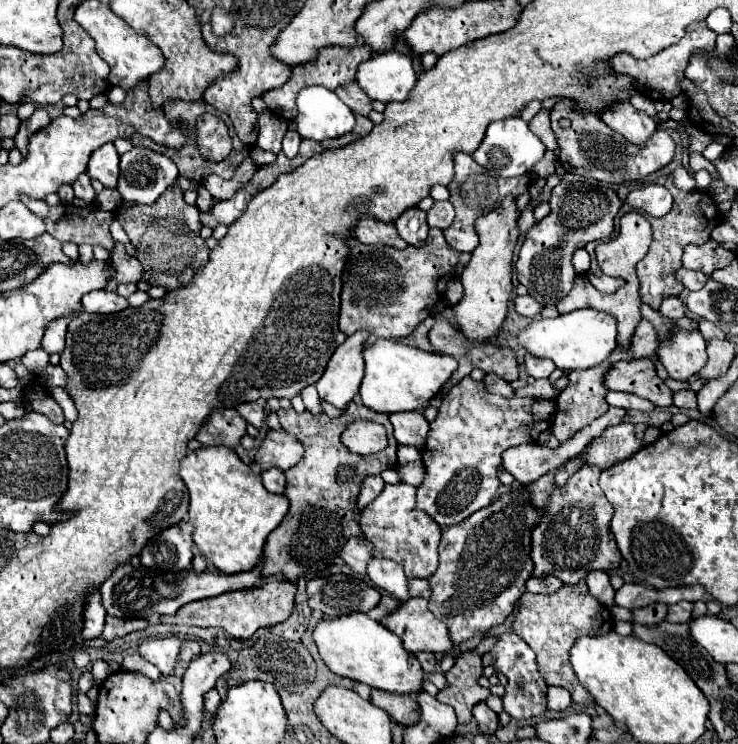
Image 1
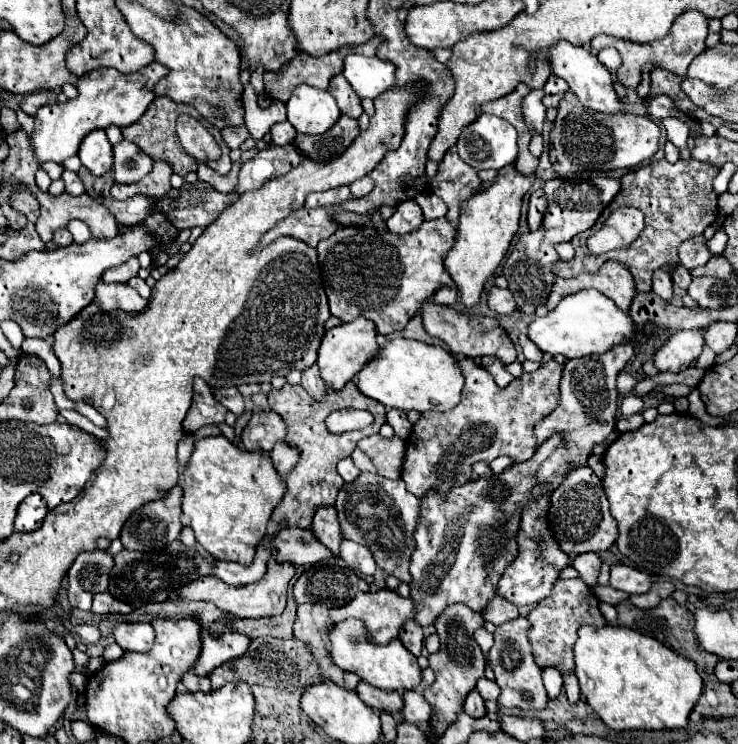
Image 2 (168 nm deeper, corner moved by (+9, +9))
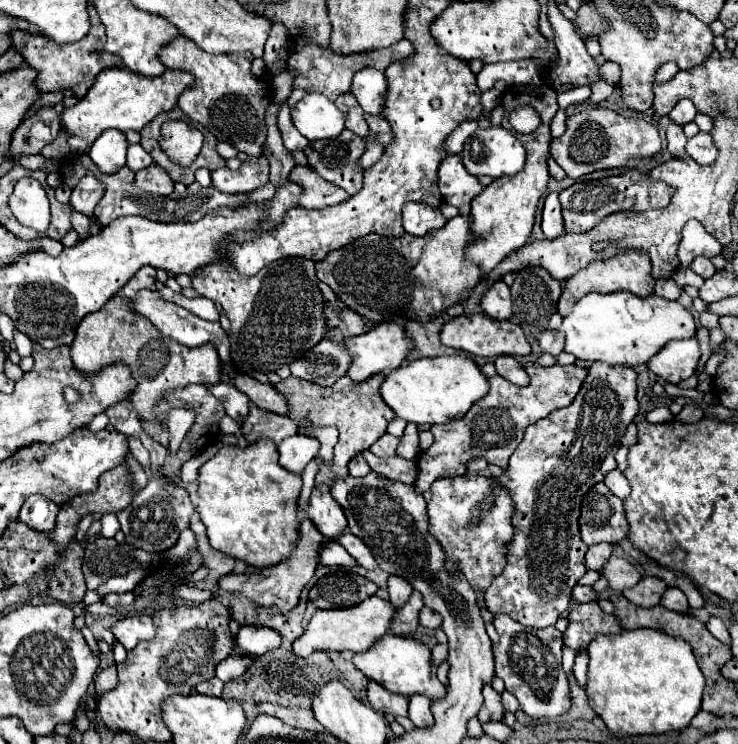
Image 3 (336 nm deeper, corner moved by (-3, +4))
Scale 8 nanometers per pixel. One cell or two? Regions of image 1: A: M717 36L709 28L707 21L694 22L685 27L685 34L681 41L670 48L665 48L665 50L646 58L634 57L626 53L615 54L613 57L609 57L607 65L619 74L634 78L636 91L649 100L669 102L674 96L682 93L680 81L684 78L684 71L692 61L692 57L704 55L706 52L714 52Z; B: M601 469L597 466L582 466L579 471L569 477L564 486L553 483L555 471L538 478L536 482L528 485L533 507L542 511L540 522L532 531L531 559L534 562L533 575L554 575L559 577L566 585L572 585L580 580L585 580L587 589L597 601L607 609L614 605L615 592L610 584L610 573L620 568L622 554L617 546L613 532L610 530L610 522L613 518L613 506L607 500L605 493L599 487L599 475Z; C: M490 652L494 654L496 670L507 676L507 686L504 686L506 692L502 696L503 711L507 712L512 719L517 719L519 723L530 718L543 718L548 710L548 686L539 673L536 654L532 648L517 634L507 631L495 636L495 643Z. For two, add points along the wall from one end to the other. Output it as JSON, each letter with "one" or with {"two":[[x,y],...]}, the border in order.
{"A":"one","B":{"two":[[609,573],[602,569],[592,569],[584,577],[585,579]]},"C":"one"}

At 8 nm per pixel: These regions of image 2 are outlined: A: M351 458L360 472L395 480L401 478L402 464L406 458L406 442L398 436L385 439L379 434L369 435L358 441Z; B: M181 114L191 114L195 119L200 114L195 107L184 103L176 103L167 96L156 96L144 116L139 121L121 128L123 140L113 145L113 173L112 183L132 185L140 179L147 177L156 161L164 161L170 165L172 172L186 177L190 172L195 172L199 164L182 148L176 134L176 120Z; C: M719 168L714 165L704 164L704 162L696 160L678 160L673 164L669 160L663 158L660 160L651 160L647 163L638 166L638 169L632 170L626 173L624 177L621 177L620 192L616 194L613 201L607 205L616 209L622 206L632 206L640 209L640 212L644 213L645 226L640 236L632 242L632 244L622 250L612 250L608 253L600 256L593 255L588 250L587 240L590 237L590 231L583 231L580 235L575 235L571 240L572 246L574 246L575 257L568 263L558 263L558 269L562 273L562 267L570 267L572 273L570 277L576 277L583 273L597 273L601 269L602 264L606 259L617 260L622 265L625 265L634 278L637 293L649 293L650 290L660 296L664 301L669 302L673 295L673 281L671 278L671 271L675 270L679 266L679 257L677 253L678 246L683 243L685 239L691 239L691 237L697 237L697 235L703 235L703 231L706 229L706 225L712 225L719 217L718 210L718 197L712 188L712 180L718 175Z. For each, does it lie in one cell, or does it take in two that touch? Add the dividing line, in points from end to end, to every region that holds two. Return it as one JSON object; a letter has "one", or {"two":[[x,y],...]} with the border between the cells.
{"A":{"two":[[357,448],[373,462],[377,473]]},"B":{"two":[[123,140],[127,139],[134,142],[155,161]]},"C":{"two":[[670,271],[668,269],[657,269],[652,274],[651,289]]}}

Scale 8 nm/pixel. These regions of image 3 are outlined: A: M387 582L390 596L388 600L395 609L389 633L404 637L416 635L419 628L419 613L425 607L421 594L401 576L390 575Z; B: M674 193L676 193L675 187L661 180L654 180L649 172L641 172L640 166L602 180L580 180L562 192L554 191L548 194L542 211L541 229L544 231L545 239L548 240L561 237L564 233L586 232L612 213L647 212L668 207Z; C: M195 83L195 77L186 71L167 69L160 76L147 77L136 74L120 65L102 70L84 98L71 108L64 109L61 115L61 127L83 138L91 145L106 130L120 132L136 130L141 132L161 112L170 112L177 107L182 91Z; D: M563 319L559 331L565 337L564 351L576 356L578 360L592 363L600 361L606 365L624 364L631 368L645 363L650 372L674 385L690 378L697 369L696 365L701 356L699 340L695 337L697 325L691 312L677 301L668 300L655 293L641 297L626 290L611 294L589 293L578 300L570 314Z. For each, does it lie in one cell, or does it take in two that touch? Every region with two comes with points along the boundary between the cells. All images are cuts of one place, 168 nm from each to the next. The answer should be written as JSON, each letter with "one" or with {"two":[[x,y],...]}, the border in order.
{"A":{"two":[[414,590],[403,605],[395,609]]},"B":{"two":[[559,192],[558,199],[565,232]]},"C":"one","D":{"two":[[694,337],[671,339],[644,362]]}}

